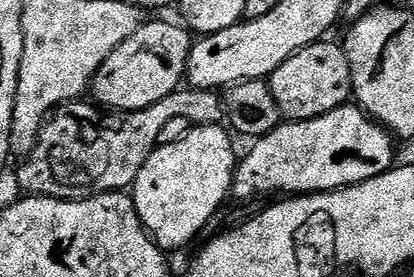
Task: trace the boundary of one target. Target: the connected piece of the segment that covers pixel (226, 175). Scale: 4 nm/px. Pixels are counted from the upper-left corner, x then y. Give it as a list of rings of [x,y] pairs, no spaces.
[[[195,125],[188,131],[188,135],[184,135],[184,139],[159,145],[152,151],[152,155],[148,155],[144,167],[140,167],[140,175],[136,175],[132,186],[134,206],[140,215],[142,226],[163,251],[184,248],[194,236],[197,238],[201,234],[213,213],[226,205],[226,197],[228,201],[232,193],[236,168],[234,145],[229,136],[231,134],[222,125]]]

